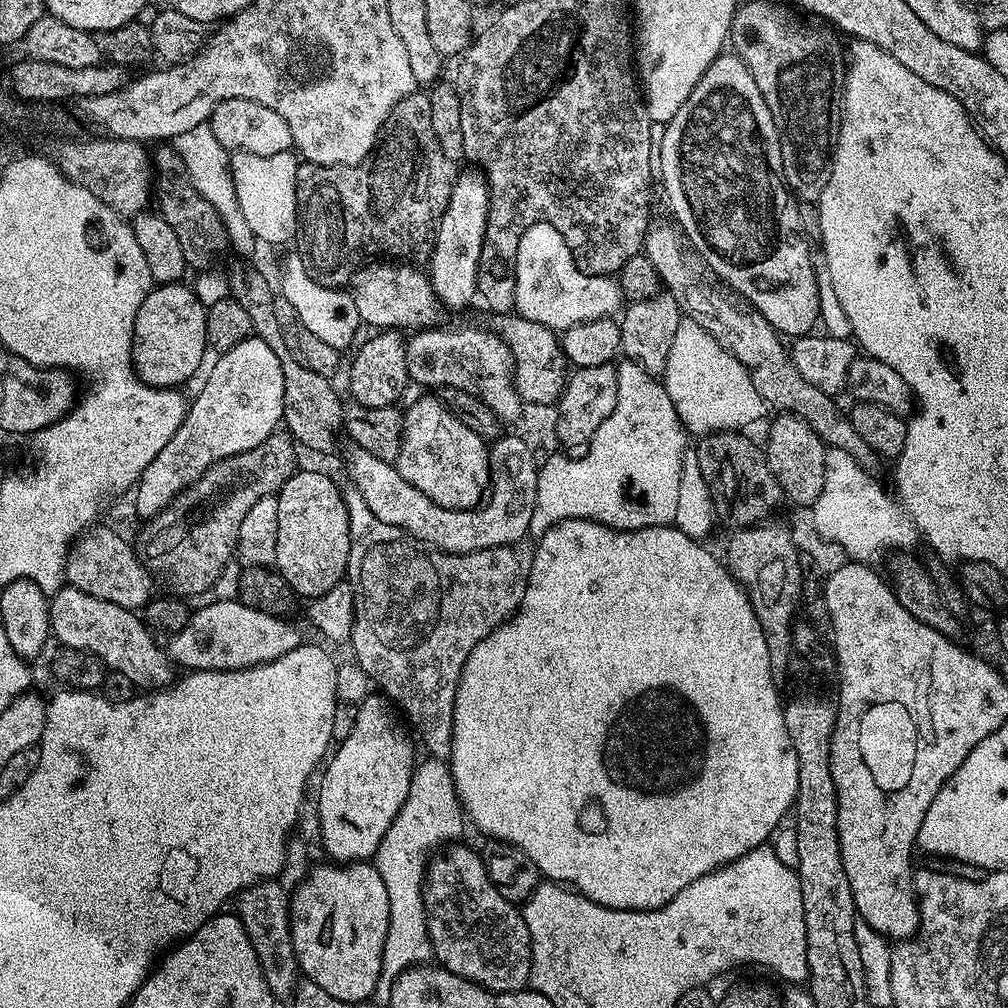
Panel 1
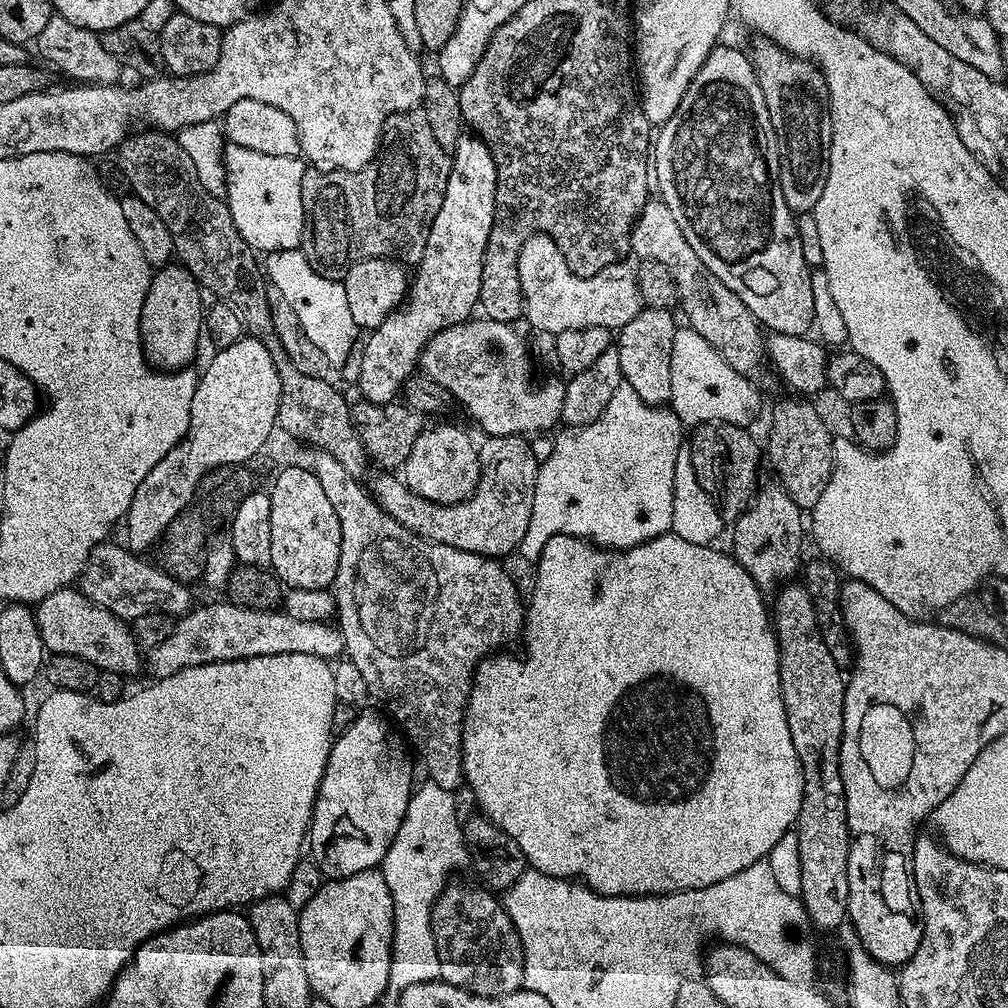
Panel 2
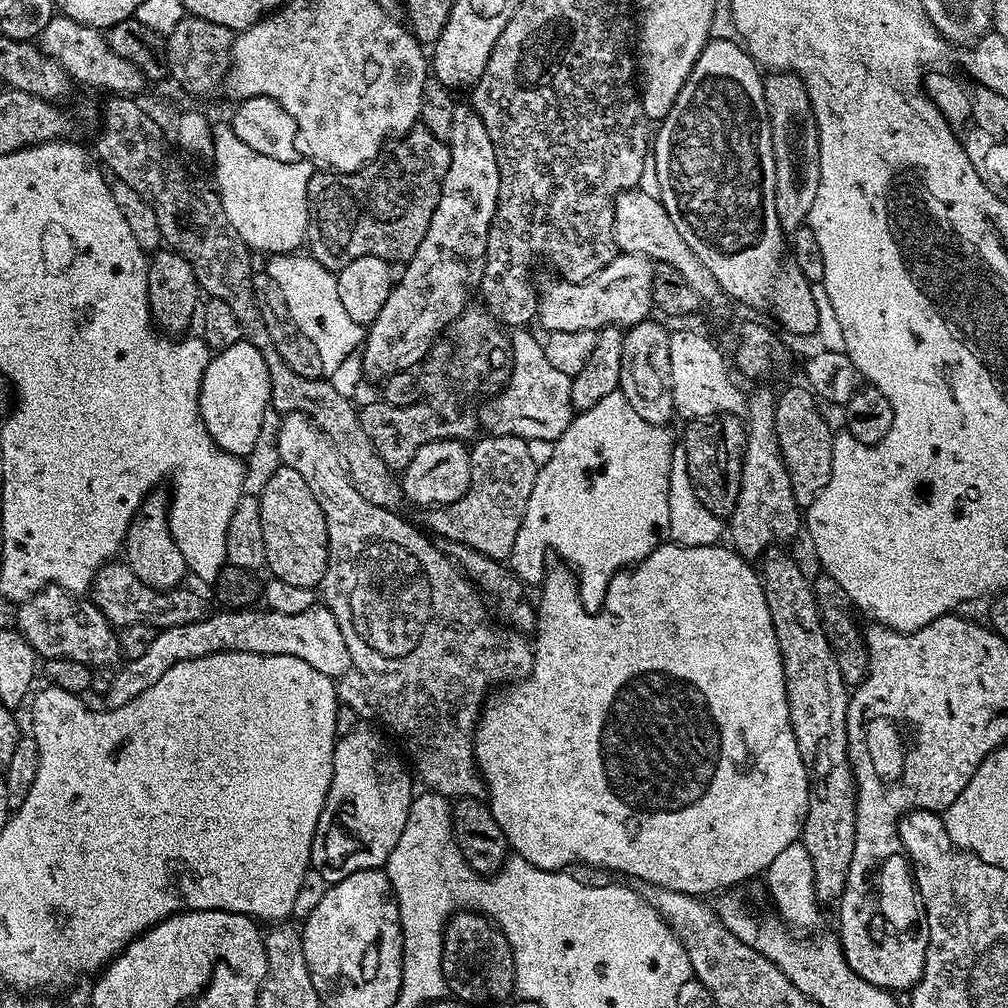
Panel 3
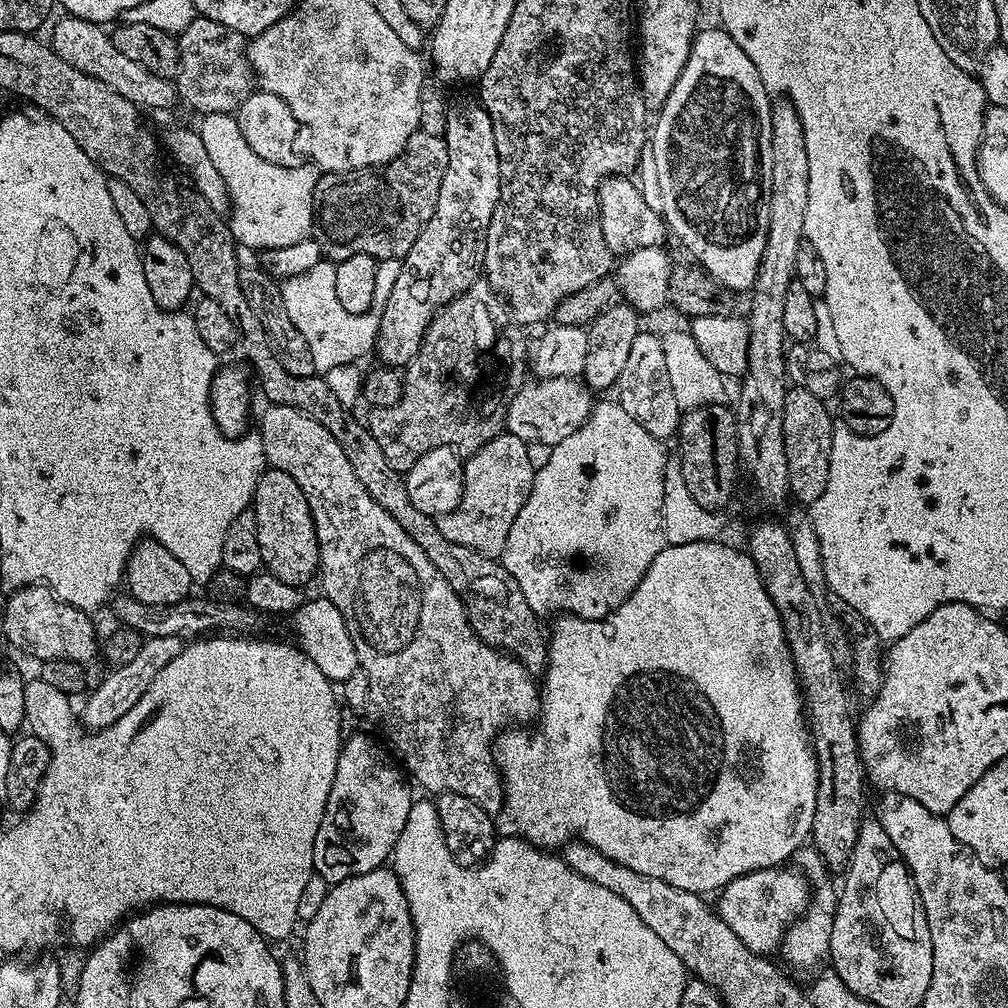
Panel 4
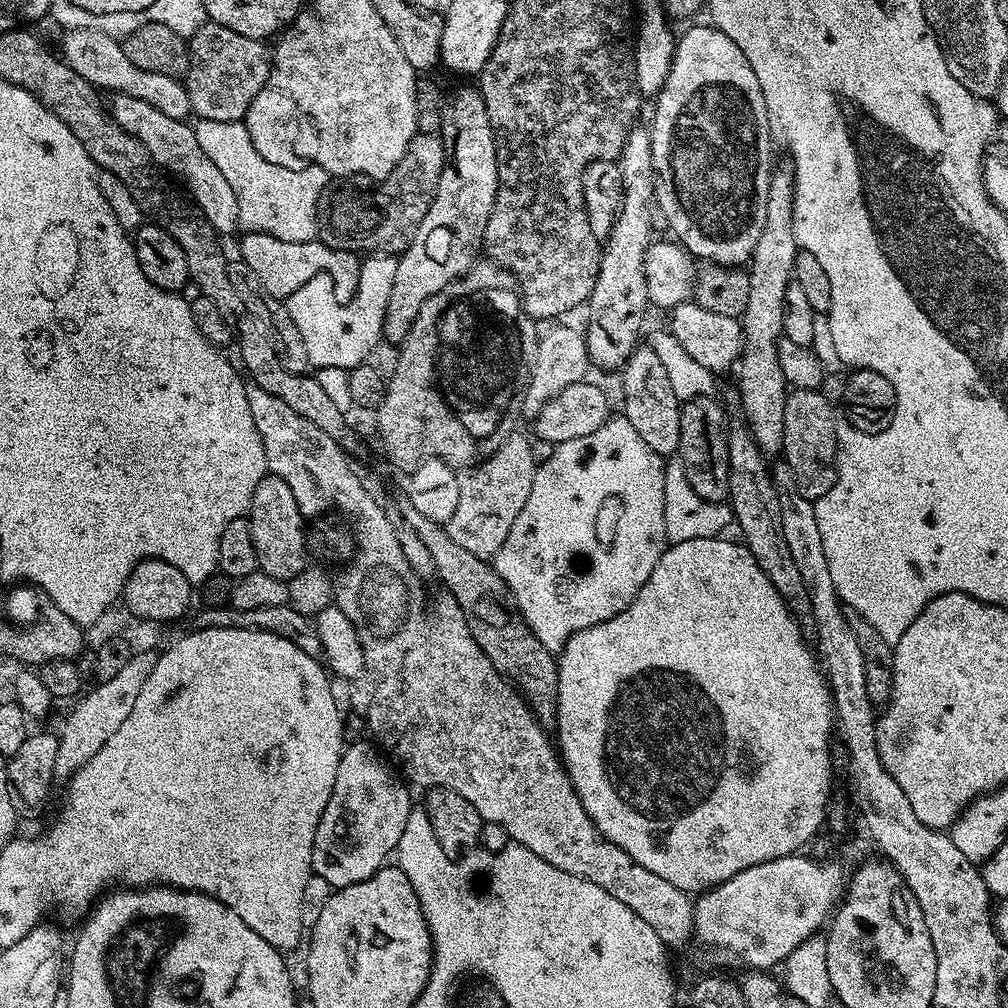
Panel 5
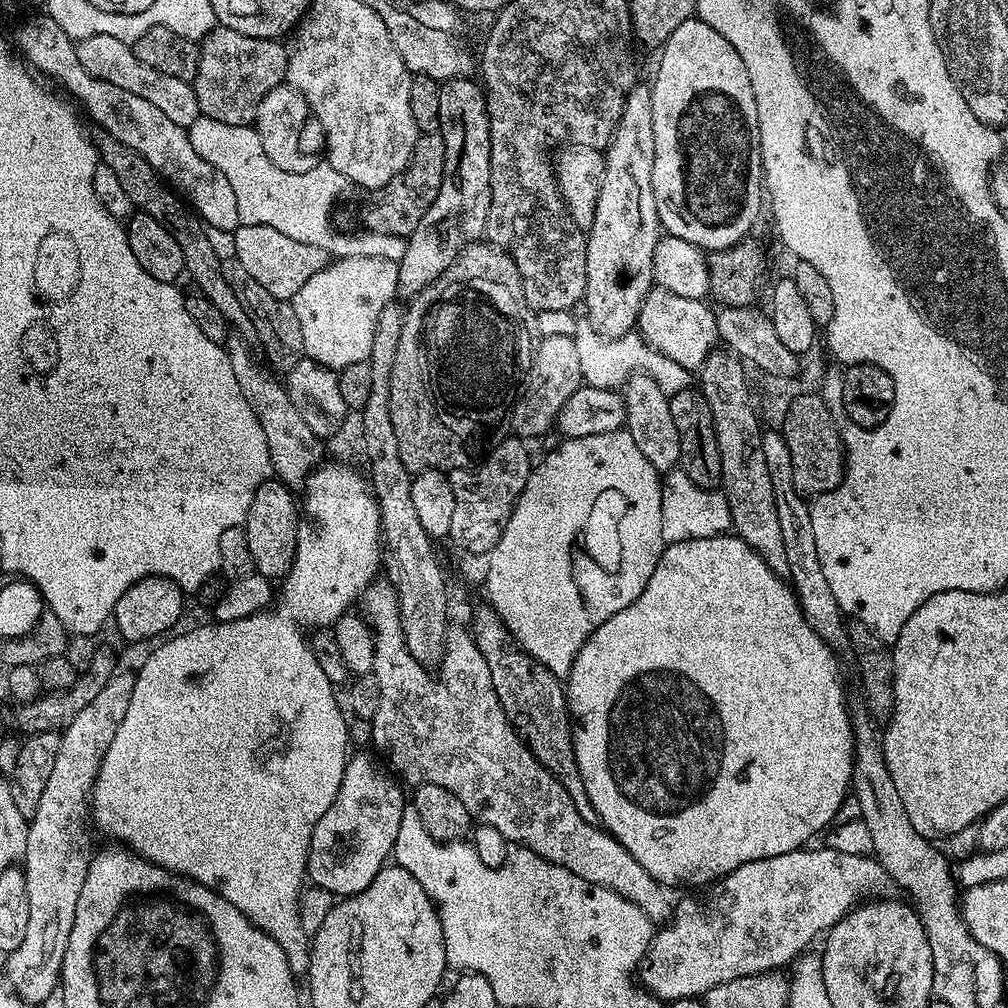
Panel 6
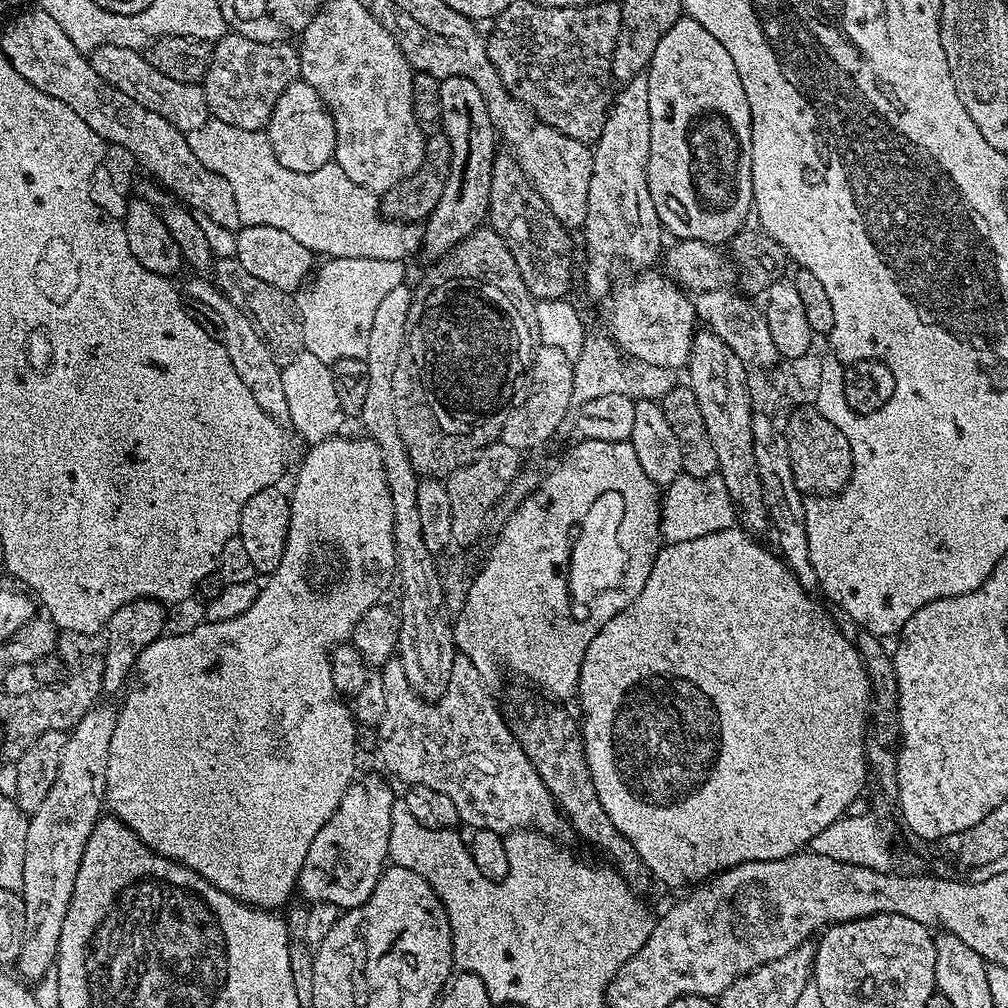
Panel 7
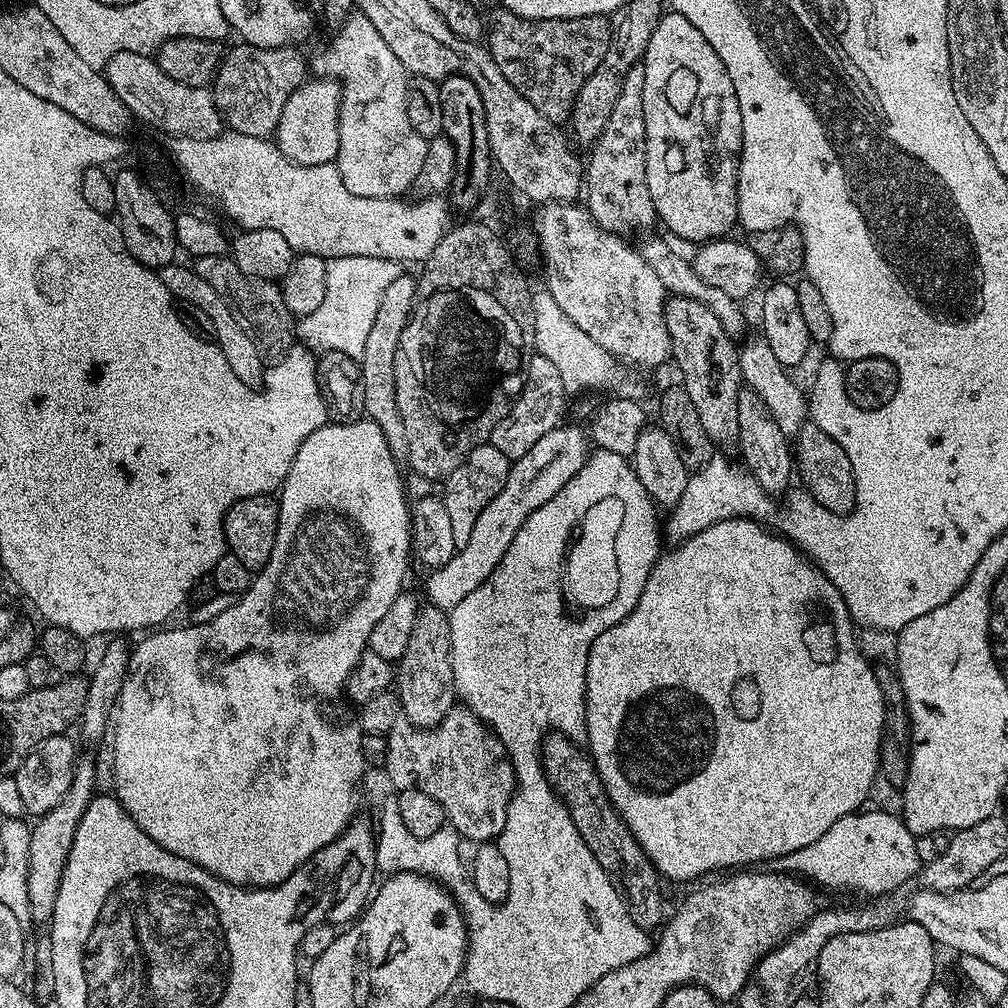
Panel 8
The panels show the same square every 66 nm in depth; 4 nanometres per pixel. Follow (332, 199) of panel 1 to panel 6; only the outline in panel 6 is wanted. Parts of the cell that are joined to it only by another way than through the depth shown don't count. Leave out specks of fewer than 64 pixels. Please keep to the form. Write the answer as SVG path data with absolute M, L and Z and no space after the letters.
M425 132L417 135L412 161L404 167L386 186L369 191L368 201L360 212L360 220L369 232L381 232L387 236L411 236L412 231L422 222L422 214L434 206L438 190L442 190L444 181L444 163L446 146L439 132Z

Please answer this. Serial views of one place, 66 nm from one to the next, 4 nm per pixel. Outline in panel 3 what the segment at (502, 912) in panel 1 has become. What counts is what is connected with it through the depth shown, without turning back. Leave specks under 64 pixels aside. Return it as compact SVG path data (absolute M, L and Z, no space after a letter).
M471 910L452 913L444 926L440 969L447 991L465 1002L488 1004L513 995L516 987L516 967L510 946L499 928L486 916Z

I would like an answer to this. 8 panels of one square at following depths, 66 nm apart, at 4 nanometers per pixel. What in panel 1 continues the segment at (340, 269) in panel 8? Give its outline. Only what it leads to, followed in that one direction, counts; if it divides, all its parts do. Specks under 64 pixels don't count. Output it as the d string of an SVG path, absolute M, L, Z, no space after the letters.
M292 252L284 262L280 284L278 280L280 294L292 304L306 330L314 334L314 338L322 338L326 346L334 346L337 350L351 349L352 339L356 336L356 331L362 328L362 321L358 310L354 306L354 298L351 291L344 288L327 288L321 283L315 282L309 276L299 253Z

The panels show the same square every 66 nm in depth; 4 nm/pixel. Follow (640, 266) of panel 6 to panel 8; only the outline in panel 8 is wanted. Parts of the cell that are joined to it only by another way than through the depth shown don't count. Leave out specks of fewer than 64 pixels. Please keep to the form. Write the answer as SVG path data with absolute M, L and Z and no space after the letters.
M638 63L626 74L618 102L595 144L591 145L592 157L586 160L586 207L588 213L608 232L628 234L631 228L648 228L657 223L656 207L650 198L650 186L646 186L646 118L644 117L644 65Z

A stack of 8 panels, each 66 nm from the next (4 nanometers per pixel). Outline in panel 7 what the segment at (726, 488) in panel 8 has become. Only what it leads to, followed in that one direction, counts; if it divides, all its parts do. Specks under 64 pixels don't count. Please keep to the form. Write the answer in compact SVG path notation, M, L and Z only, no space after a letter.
M684 472L665 487L661 497L660 532L665 543L677 544L700 538L705 534L733 527L736 520L735 504L719 475L712 474L707 481Z

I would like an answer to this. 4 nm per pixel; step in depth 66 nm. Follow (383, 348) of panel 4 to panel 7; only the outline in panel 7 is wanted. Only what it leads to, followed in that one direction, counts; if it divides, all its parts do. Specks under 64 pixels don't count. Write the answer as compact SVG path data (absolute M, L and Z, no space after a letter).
M451 76L440 81L440 97L440 123L444 137L450 142L452 157L442 198L422 224L422 252L431 258L445 256L455 244L462 242L462 238L485 223L490 202L492 163L498 155L498 135L491 125L482 90L478 90L470 78Z

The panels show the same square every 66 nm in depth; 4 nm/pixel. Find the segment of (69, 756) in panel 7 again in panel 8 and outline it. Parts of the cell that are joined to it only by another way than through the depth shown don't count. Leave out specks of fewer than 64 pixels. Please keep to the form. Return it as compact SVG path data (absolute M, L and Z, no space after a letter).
M81 759L74 770L70 790L66 790L66 798L62 798L62 802L58 802L58 806L54 806L54 810L50 810L46 815L39 817L31 825L28 889L30 890L32 919L37 925L47 925L51 921L64 867L78 830L78 822L82 822L82 814L86 814L86 806L92 801L92 797L97 795L97 792L96 768L90 761Z

